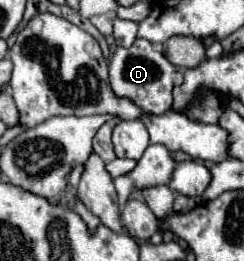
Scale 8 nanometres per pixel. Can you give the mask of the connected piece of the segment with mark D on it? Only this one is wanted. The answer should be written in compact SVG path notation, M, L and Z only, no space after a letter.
M137 39L131 47L117 47L109 63L109 81L117 97L129 97L153 115L167 113L173 107L173 89L183 85L183 71L171 65L163 53L155 51L145 39Z

